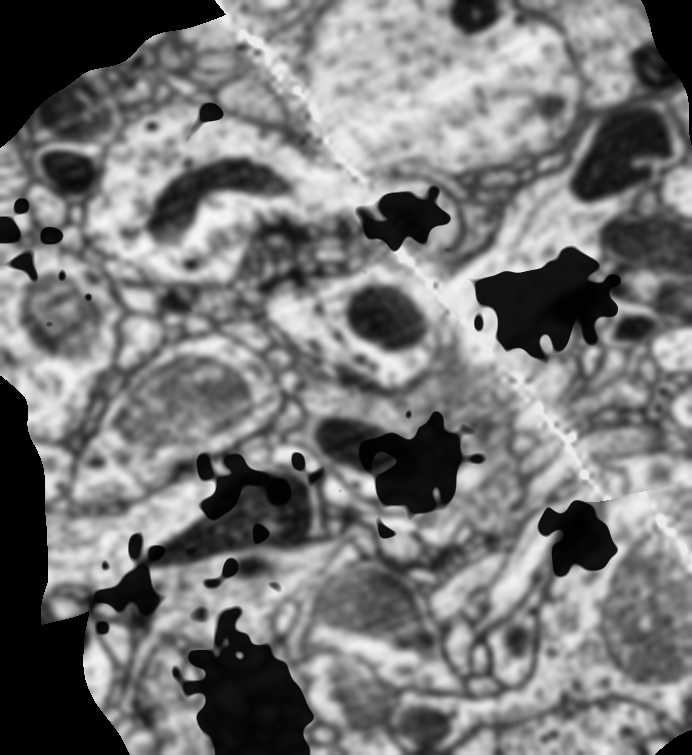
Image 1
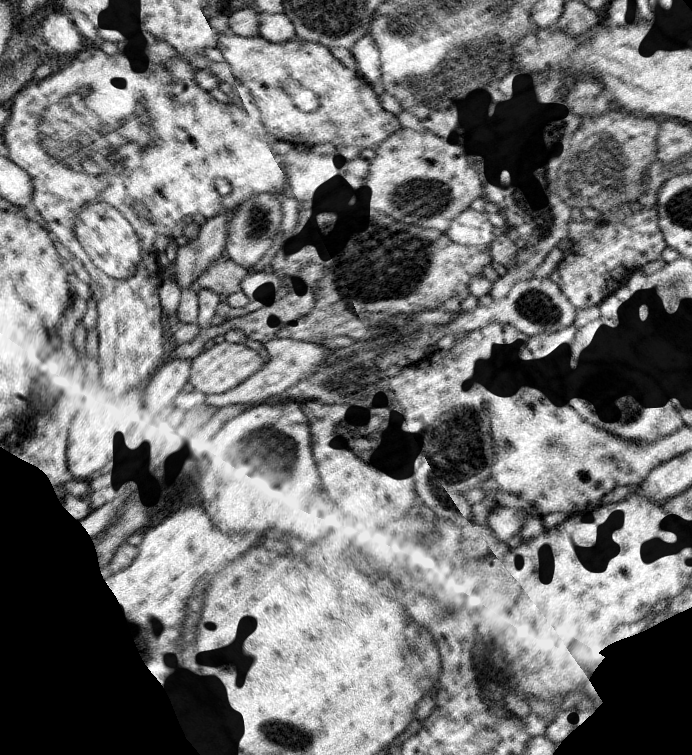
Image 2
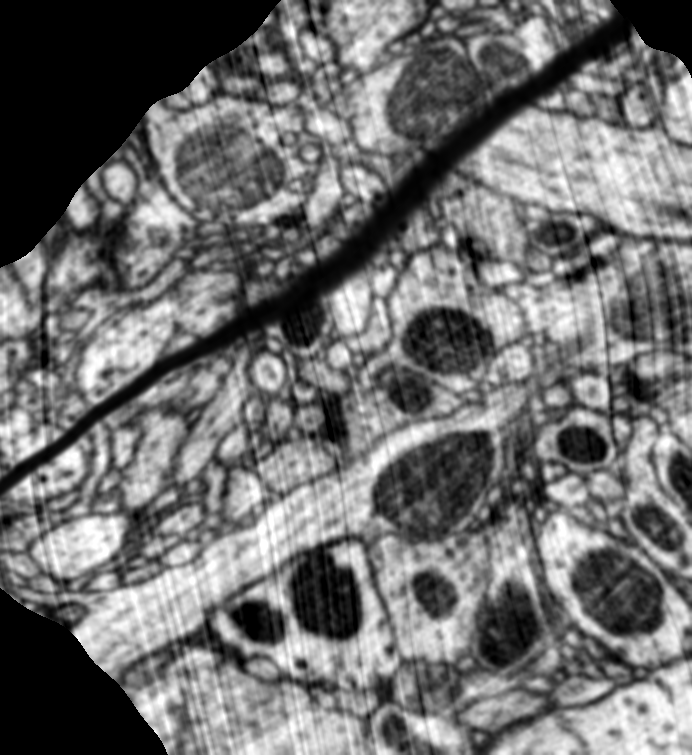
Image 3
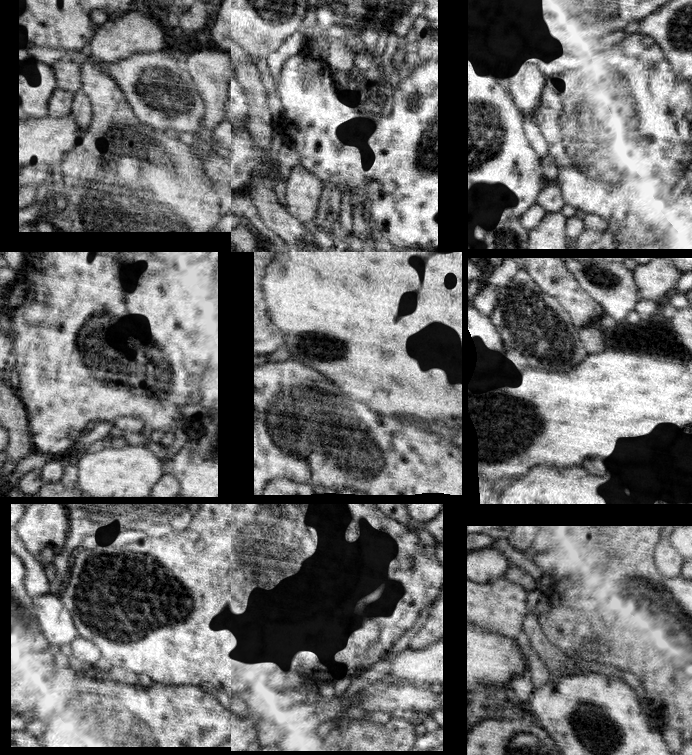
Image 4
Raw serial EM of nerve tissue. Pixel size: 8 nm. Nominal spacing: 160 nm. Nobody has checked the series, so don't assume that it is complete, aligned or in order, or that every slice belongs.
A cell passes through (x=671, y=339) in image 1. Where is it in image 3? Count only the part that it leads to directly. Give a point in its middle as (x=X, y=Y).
(x=75, y=547)

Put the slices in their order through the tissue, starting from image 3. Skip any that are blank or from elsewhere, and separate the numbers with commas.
3, 2, 4, 1

